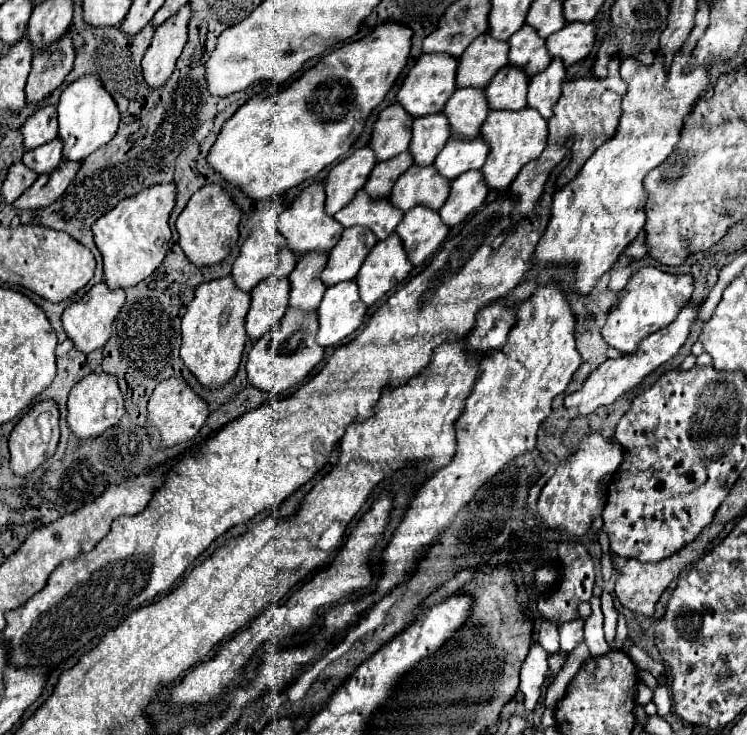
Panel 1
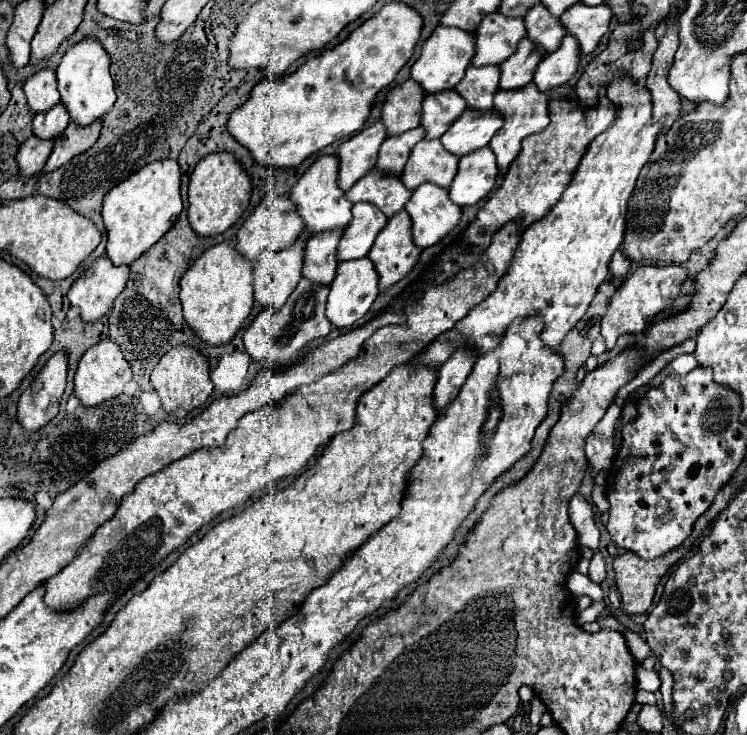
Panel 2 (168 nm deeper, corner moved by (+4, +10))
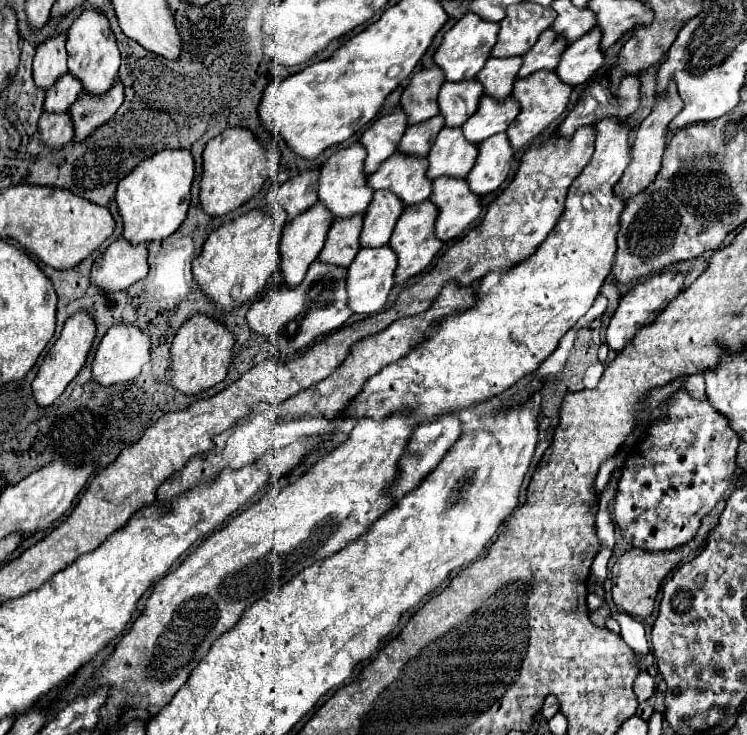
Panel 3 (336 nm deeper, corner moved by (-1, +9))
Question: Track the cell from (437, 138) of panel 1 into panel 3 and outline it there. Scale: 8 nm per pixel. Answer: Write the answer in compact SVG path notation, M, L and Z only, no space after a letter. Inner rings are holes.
M464 80L464 82L444 82L438 94L440 114L444 116L446 128L460 128L478 108L478 100L482 96L482 84L478 80Z

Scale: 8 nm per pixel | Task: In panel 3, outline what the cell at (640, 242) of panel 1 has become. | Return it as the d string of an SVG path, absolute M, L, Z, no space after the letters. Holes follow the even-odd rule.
M606 280L606 284L602 286L602 294L608 298L608 310L606 312L612 312L614 306L618 304L620 300L620 286L616 280Z

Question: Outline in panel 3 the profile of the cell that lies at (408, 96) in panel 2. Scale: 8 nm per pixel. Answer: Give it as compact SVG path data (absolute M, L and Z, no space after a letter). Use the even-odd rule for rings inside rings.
M438 68L416 72L410 84L404 88L400 106L408 118L408 124L420 124L438 114L438 90L444 84L444 76Z

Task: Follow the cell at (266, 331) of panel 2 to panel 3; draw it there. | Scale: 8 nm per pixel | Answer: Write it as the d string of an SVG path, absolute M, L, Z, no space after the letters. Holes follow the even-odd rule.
M316 260L296 288L290 290L274 284L270 290L266 290L264 298L252 304L246 320L252 332L270 340L284 356L292 356L298 350L314 344L318 338L324 338L332 330L342 328L350 316L352 312L346 306L346 268Z

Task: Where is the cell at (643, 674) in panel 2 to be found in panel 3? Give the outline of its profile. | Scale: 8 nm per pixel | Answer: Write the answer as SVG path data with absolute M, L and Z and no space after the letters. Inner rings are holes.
M610 610L610 616L620 624L620 636L636 652L636 656L640 656L640 658L648 656L650 648L648 648L648 640L646 640L642 622L638 622L632 616L626 616L624 612L618 612L618 610Z

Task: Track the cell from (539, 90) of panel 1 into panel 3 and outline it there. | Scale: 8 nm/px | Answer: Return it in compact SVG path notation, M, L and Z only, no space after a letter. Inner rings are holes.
M594 28L576 42L568 44L558 66L554 68L556 76L564 84L568 86L582 84L604 64L604 54L600 50L600 36L602 36L600 30Z

